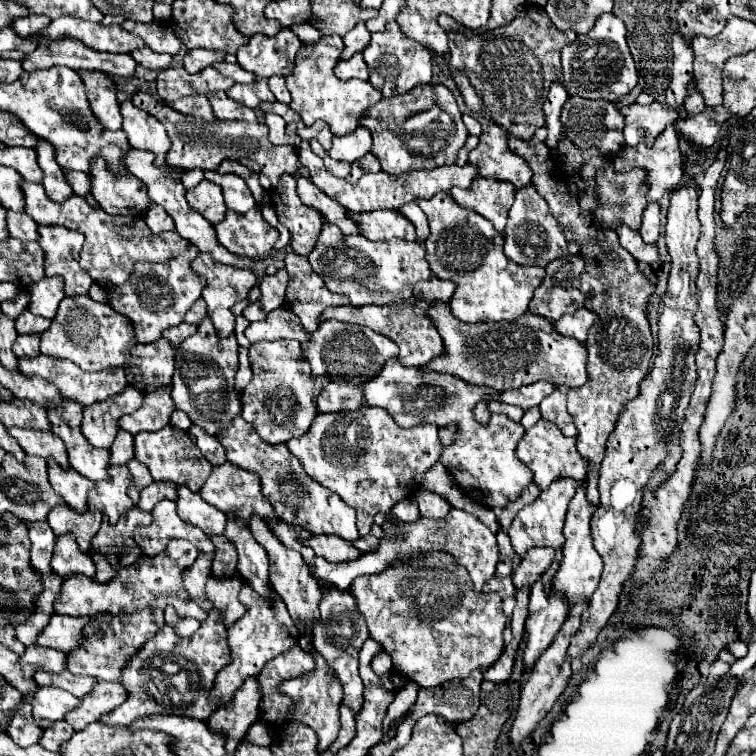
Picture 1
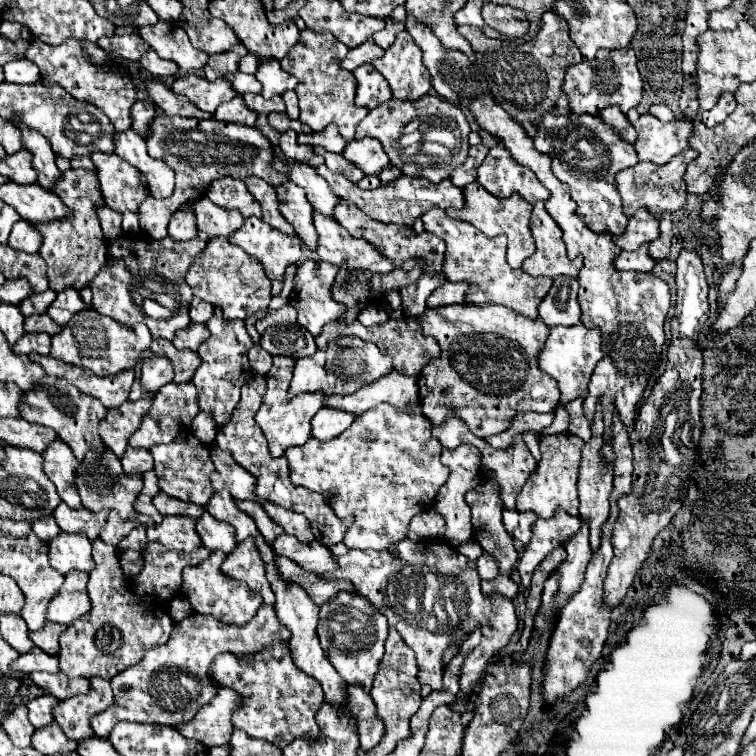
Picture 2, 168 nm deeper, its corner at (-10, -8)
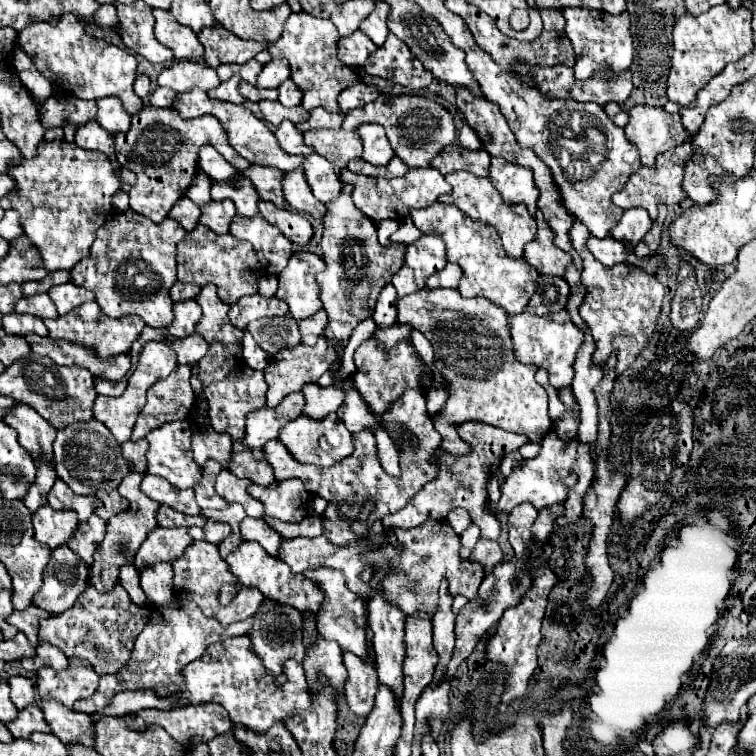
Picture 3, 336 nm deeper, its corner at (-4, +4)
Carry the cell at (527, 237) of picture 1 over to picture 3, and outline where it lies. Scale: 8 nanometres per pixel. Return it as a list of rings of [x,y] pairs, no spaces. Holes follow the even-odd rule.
[[[540,210],[534,218],[538,222],[538,234],[524,248],[524,260],[532,264],[540,274],[564,276],[568,264],[572,262],[572,256],[554,244],[554,232],[550,224],[544,220],[544,216],[540,216]]]

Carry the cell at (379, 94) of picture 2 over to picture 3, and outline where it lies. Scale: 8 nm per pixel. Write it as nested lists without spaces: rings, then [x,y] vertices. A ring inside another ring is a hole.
[[[358,82],[350,88],[346,88],[340,94],[340,108],[344,108],[344,112],[348,112],[350,108],[356,106],[364,106],[368,102],[374,102],[378,96],[382,94],[382,90],[376,84],[368,84],[368,82]]]

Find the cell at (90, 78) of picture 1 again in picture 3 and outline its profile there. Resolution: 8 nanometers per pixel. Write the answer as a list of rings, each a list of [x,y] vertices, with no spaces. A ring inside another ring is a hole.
[[[60,16],[58,24],[28,24],[18,32],[20,48],[32,58],[38,72],[50,80],[50,84],[62,92],[72,92],[84,100],[100,100],[106,96],[116,96],[128,114],[136,114],[142,108],[142,100],[134,94],[132,84],[136,80],[136,58],[102,38],[96,38],[80,24],[74,16]]]

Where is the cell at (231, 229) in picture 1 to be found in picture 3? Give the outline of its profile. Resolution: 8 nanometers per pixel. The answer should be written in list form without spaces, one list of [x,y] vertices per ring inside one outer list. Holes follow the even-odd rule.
[[[260,214],[252,218],[234,216],[230,234],[250,242],[256,248],[264,272],[280,274],[292,256],[294,244],[276,226],[268,224],[268,220],[264,220]]]

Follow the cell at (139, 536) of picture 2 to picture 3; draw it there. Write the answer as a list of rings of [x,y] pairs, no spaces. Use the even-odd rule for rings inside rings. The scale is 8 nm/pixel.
[[[130,472],[126,476],[126,480],[118,486],[120,496],[124,496],[130,502],[128,512],[122,512],[120,516],[114,516],[106,526],[106,538],[100,544],[100,560],[94,562],[92,566],[92,580],[96,580],[96,584],[100,584],[100,588],[112,588],[112,584],[116,584],[118,580],[118,568],[128,562],[134,560],[136,548],[144,542],[146,532],[150,532],[152,528],[156,528],[156,510],[160,504],[156,504],[156,500],[148,500],[148,496],[144,496],[144,492],[140,492],[140,480],[144,478],[144,474],[140,472]]]

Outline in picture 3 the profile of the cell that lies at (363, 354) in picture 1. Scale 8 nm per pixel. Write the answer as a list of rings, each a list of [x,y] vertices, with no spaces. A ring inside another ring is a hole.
[[[324,336],[318,338],[316,346],[298,344],[298,346],[288,346],[288,348],[284,348],[284,350],[280,350],[276,356],[272,356],[268,368],[264,370],[266,382],[268,382],[268,396],[266,396],[268,402],[266,402],[266,406],[276,408],[276,406],[282,402],[284,396],[302,390],[302,386],[308,384],[308,382],[318,382],[318,378],[320,378],[324,372],[328,372],[336,362],[338,362],[338,350],[336,350],[336,346],[334,346],[328,338],[324,338]]]

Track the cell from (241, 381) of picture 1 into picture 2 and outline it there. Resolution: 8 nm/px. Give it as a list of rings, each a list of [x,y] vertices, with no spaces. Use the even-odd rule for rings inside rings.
[[[254,374],[244,386],[242,386],[242,394],[240,394],[240,402],[238,402],[238,408],[234,408],[234,416],[230,416],[230,424],[224,424],[220,430],[218,430],[218,436],[216,436],[216,446],[222,448],[222,450],[230,450],[234,460],[246,468],[254,478],[256,478],[256,496],[262,498],[262,500],[270,500],[274,504],[280,504],[288,510],[294,510],[294,512],[300,512],[308,518],[310,526],[312,526],[312,532],[316,536],[318,542],[322,544],[336,544],[336,542],[342,542],[344,538],[344,532],[346,528],[350,526],[350,518],[346,520],[340,520],[336,518],[336,514],[330,510],[330,506],[322,500],[322,496],[302,488],[302,486],[294,486],[288,478],[288,464],[284,458],[272,458],[270,452],[268,452],[268,444],[264,440],[264,434],[262,430],[258,428],[256,420],[254,420],[254,414],[256,410],[260,408],[262,404],[262,398],[266,394],[266,376],[260,376],[260,374]]]

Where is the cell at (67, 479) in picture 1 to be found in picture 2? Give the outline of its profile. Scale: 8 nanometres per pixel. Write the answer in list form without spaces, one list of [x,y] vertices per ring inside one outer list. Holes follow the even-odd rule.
[[[54,440],[50,448],[42,454],[44,458],[44,472],[46,476],[54,482],[60,498],[70,506],[70,508],[80,508],[80,496],[76,492],[76,466],[78,460],[74,460],[74,454],[62,440]]]

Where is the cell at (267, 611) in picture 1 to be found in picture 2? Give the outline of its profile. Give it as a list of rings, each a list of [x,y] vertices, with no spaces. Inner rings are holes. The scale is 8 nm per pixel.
[[[222,688],[208,704],[204,704],[198,710],[198,716],[194,716],[194,720],[186,724],[178,724],[174,728],[186,738],[206,744],[206,748],[224,746],[230,742],[234,730],[230,718],[234,710],[240,708],[240,702],[242,700],[234,690]]]

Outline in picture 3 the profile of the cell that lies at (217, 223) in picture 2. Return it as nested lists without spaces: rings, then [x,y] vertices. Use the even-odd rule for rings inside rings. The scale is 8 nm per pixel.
[[[210,200],[200,210],[202,210],[200,224],[208,226],[210,230],[214,230],[218,234],[226,234],[232,218],[236,216],[236,208],[234,208],[232,200],[220,200],[220,202]]]

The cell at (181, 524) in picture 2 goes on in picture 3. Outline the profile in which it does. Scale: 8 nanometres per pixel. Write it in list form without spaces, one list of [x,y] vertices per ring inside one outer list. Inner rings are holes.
[[[160,506],[158,514],[156,514],[158,526],[166,526],[166,528],[178,528],[178,526],[202,526],[204,524],[204,516],[188,516],[182,512],[176,512],[174,508],[168,506]]]

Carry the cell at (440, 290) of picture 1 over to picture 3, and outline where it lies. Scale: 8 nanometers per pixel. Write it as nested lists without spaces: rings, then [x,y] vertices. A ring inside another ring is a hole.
[[[446,264],[440,272],[432,274],[426,280],[426,288],[458,288],[462,278],[460,268],[456,268],[456,264]]]

